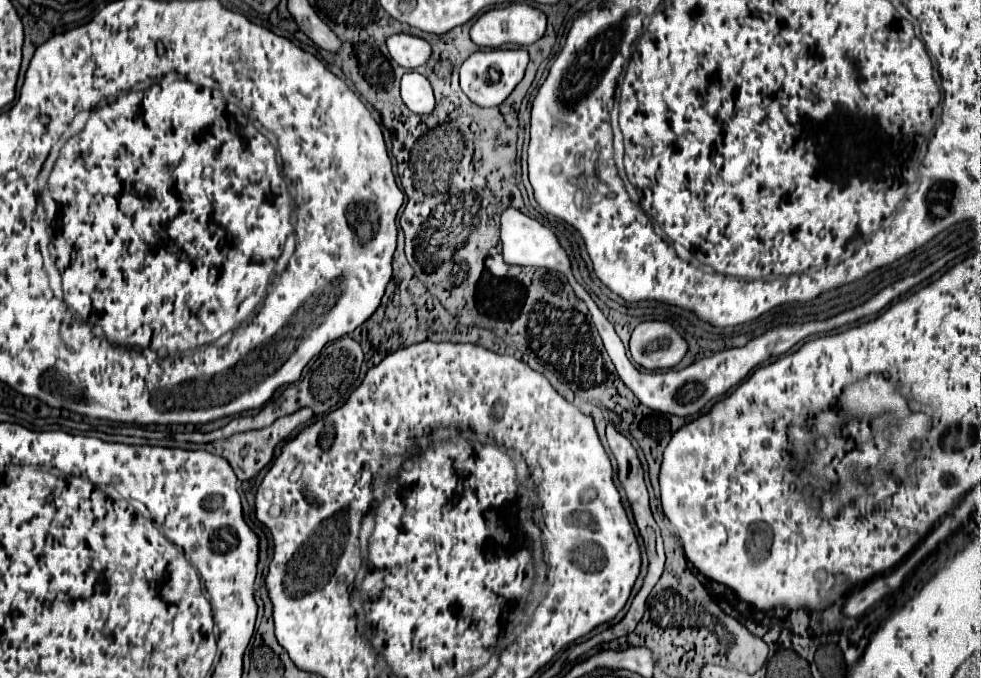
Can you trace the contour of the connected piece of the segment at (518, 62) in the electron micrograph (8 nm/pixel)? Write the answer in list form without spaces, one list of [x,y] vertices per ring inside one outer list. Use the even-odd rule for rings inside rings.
[[[487,49],[473,53],[461,65],[461,89],[479,107],[501,105],[525,75],[529,55],[525,49]]]

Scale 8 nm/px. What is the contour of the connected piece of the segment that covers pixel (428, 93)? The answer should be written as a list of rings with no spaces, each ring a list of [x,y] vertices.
[[[409,71],[401,77],[401,97],[403,103],[417,115],[431,113],[435,107],[431,83],[417,71]]]

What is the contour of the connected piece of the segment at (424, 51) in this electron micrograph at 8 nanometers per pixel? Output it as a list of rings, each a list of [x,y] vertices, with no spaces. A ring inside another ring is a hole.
[[[409,33],[391,35],[387,39],[387,49],[393,61],[397,61],[405,69],[417,69],[431,57],[431,45],[425,39]]]

